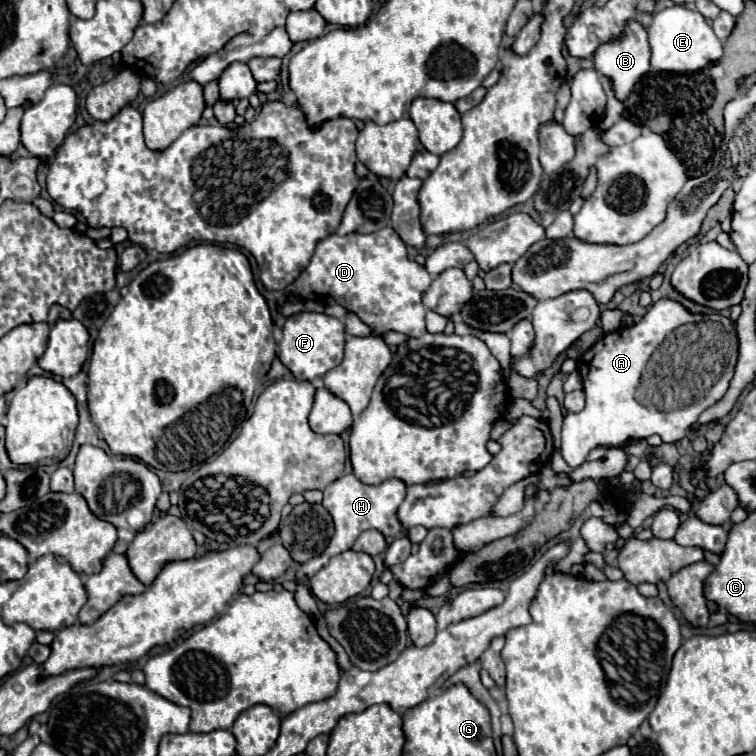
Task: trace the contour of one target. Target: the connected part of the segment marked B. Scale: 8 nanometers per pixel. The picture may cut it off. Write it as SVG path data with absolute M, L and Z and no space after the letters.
M629 21L627 23L627 31L623 35L623 39L619 41L613 41L613 43L603 43L597 51L595 51L595 57L593 57L593 69L605 77L611 79L611 85L613 85L613 93L619 101L625 101L629 97L629 93L633 91L633 87L641 81L641 77L645 73L649 73L651 65L649 65L649 43L647 43L647 31L635 23L635 21Z

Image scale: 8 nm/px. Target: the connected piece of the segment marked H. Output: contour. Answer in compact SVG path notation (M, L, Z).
M345 475L337 479L335 483L331 483L323 491L323 505L333 517L335 535L331 537L327 549L319 557L313 557L311 561L297 565L297 571L295 571L297 581L305 581L313 577L333 555L339 555L351 549L351 541L355 541L367 529L377 529L381 533L399 533L401 523L397 519L397 507L403 503L403 497L405 497L405 485L399 479L387 479L381 485L363 485L355 475Z

